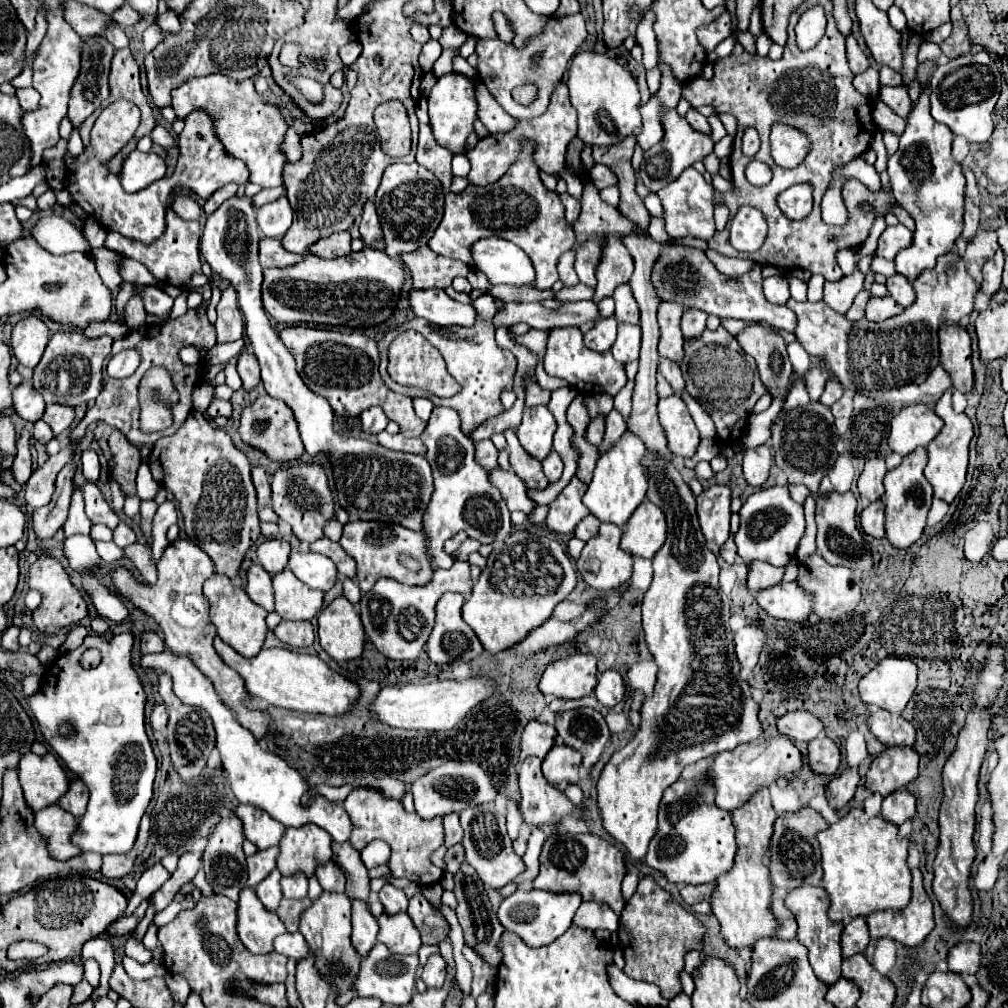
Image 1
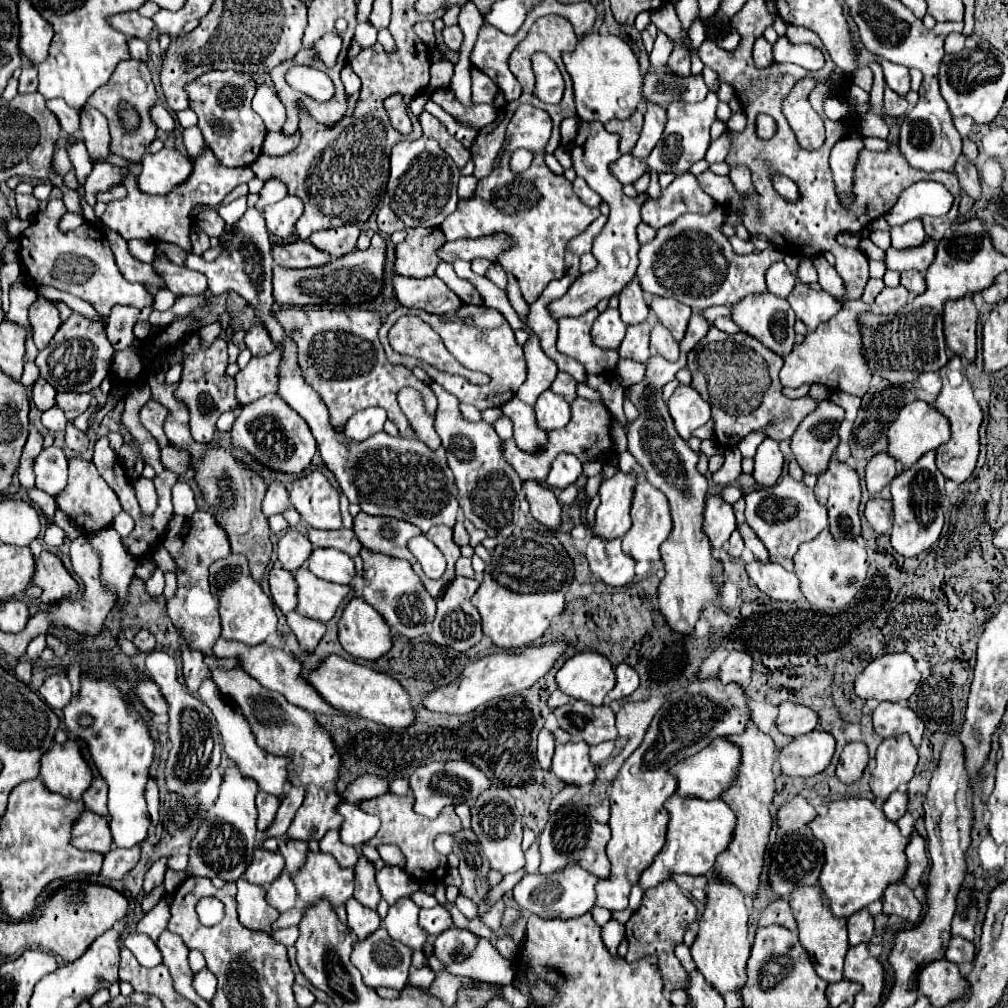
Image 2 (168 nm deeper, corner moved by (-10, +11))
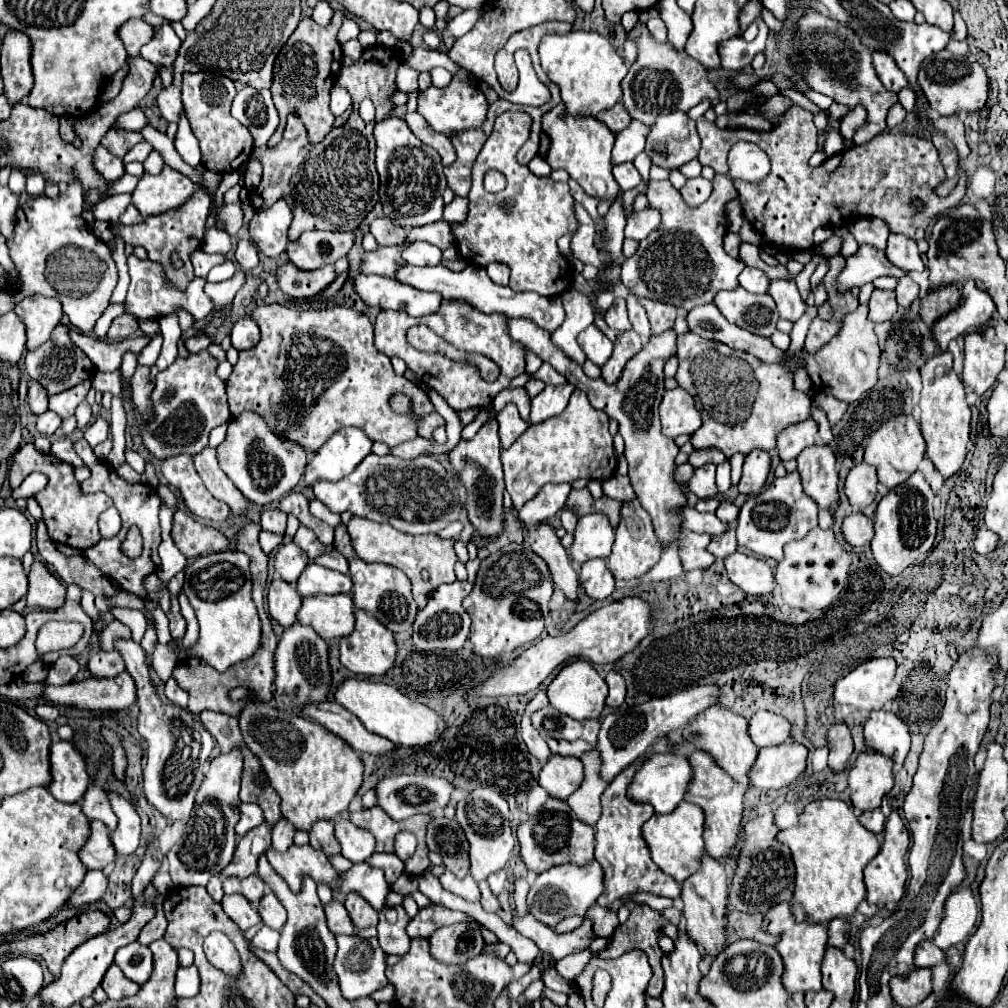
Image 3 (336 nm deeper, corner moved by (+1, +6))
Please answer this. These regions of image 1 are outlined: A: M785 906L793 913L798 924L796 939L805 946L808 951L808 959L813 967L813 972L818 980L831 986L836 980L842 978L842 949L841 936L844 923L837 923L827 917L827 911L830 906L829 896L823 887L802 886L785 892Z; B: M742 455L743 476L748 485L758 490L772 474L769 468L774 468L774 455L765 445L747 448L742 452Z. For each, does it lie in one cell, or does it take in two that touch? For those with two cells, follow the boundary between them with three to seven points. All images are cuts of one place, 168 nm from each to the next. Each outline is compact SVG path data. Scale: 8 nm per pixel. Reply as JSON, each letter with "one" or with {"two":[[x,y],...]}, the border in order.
{"A":"one","B":"one"}

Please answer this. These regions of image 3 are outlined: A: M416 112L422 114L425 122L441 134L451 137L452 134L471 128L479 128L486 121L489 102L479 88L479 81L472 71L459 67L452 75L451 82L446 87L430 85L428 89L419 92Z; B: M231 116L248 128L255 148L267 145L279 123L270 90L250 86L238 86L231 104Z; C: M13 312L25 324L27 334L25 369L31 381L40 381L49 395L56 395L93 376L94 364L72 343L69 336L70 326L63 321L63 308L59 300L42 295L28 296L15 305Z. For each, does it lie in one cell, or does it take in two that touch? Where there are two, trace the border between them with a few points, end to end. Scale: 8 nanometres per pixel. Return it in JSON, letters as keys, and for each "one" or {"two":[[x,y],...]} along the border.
{"A":"one","B":"one","C":{"two":[[63,321],[51,332],[46,341],[27,351]]}}

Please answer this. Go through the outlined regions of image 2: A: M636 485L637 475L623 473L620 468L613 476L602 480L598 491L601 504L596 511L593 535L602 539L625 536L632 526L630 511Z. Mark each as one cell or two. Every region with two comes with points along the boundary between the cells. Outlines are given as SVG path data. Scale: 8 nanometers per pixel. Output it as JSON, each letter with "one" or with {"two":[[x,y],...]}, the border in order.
{"A":"one"}

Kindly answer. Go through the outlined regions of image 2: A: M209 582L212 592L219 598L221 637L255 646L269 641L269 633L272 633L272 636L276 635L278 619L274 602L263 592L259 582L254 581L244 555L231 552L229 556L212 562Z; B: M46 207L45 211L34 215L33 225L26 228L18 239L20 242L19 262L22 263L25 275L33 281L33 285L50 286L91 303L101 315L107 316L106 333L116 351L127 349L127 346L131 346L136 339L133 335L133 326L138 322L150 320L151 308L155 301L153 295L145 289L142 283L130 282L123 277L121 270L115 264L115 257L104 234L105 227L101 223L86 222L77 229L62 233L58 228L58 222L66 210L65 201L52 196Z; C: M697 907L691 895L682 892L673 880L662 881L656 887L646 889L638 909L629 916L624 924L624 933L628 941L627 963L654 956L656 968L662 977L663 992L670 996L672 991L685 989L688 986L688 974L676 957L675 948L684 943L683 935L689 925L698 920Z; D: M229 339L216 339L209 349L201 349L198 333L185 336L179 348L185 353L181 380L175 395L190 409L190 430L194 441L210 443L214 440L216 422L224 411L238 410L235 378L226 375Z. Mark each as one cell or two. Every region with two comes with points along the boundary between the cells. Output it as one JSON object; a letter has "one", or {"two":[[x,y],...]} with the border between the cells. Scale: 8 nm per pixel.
{"A":"one","B":{"two":[[150,309],[117,303],[109,311],[108,316]]},"C":"one","D":"one"}

